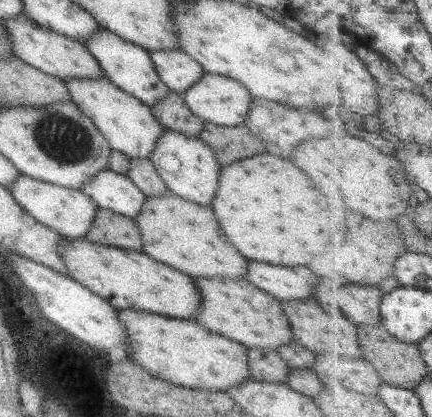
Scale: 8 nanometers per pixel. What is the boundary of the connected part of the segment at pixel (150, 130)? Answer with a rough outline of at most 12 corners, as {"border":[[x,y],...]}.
{"border":[[70,77],[69,100],[111,149],[147,158],[166,130],[108,79]]}

